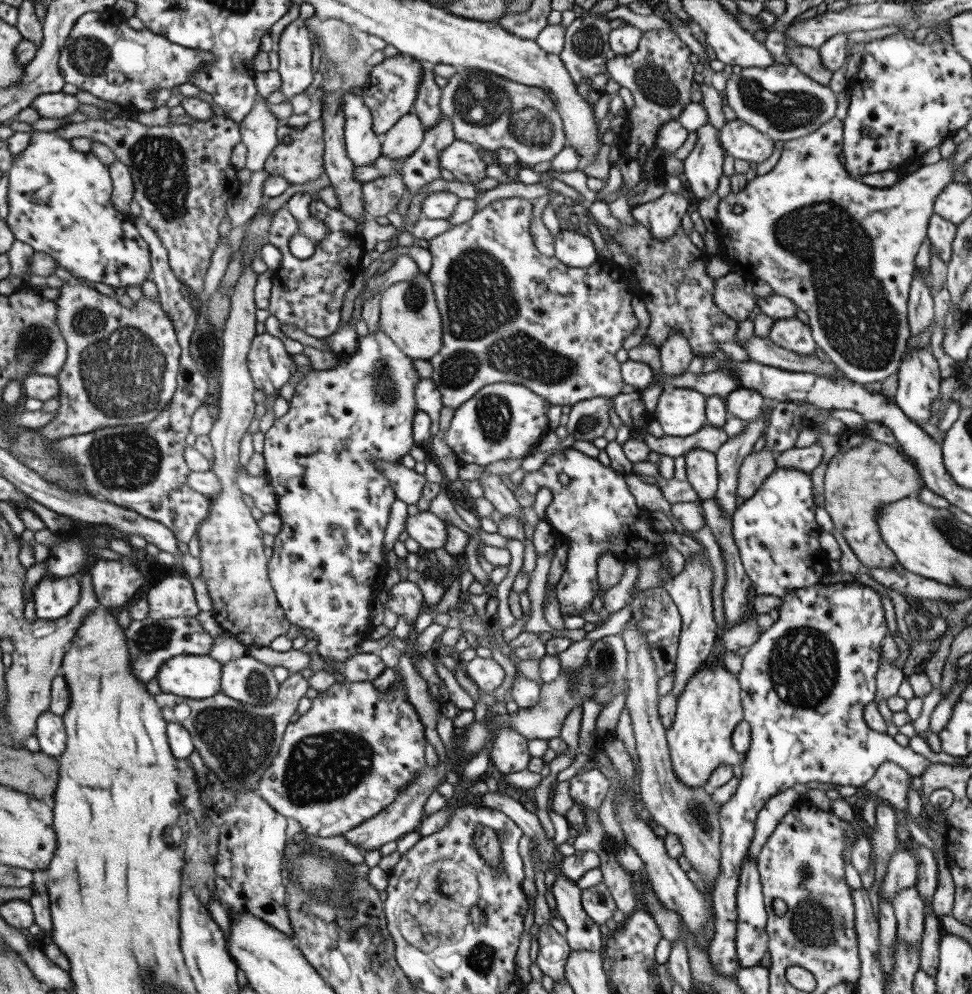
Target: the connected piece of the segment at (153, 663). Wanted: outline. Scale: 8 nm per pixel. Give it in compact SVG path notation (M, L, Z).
M150 616L142 620L132 621L126 629L126 641L129 645L129 654L132 670L136 677L143 682L151 682L159 678L160 668L170 658L179 655L209 655L215 642L205 625L195 616L185 618L159 618L153 620Z

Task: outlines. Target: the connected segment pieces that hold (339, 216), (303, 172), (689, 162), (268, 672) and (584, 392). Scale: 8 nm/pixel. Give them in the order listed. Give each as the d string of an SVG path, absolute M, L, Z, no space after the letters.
M319 199L309 203L310 212L316 219L327 225L328 232L324 238L312 245L310 257L305 260L297 258L289 250L293 236L300 232L300 222L295 215L283 206L275 211L268 242L282 253L283 263L272 279L269 314L281 323L295 324L315 339L323 339L335 332L339 324L341 294L349 288L353 274L361 270L359 258L363 252L364 239L356 222L346 217L341 211L327 207Z
M320 119L309 121L304 127L293 127L289 124L278 128L279 146L275 152L270 154L264 168L270 172L271 176L283 176L291 184L307 184L317 178L324 172L324 138L323 126Z
M706 122L695 133L695 146L682 160L682 174L689 182L687 188L693 192L693 198L699 201L715 192L725 152L719 144L718 130L712 124Z
M250 654L222 664L221 684L221 692L253 706L271 704L281 685L272 666Z
M511 197L495 200L483 209L475 211L474 215L457 226L449 227L449 230L430 238L427 248L430 252L430 269L427 272L431 283L436 307L441 317L441 348L437 354L433 354L428 362L431 364L431 378L433 385L437 387L441 395L441 405L453 410L457 409L463 402L473 397L477 390L495 382L509 382L510 384L521 384L532 394L543 398L550 405L569 406L586 399L603 398L609 399L616 396L624 386L620 374L620 364L615 359L616 352L622 348L623 341L635 330L637 319L633 316L631 306L630 283L621 267L613 263L611 259L598 258L593 264L585 268L573 268L565 266L558 258L542 255L530 239L530 214L532 202L519 197Z

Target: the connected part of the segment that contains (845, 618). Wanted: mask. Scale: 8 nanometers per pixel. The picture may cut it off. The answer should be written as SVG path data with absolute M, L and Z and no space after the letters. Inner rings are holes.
M845 582L842 584L830 584L823 586L821 583L815 583L811 586L801 587L795 590L790 590L780 596L778 606L777 620L769 626L765 632L759 635L757 641L751 646L748 646L747 652L742 656L741 669L737 673L736 679L740 686L740 705L742 706L742 719L748 722L750 728L750 741L748 749L744 752L742 761L740 762L741 777L738 778L738 785L733 796L727 802L724 802L718 809L718 824L719 828L719 875L715 880L715 885L712 888L712 910L714 920L714 934L710 939L710 944L707 948L707 960L711 964L711 970L723 978L734 978L737 971L740 969L737 961L736 950L734 945L734 936L736 933L736 912L735 909L735 890L737 890L737 879L739 879L739 870L741 870L741 862L745 858L745 852L748 852L749 844L753 840L755 834L756 814L761 810L764 802L771 798L774 794L783 792L791 788L793 784L805 784L805 782L819 782L819 784L836 784L837 786L855 786L860 787L865 784L873 776L875 769L885 761L893 761L898 764L903 770L906 770L911 778L923 774L925 767L930 763L923 756L911 751L909 747L902 747L896 743L893 737L885 736L875 729L870 729L863 720L862 710L866 704L872 702L875 692L874 674L877 672L879 664L878 652L881 646L881 640L887 632L887 626L883 617L883 609L877 592L862 585L860 582Z

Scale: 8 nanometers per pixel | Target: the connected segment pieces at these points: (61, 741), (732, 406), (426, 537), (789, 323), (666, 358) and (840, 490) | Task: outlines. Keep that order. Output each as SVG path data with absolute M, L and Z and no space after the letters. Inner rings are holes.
M46 710L41 714L35 732L41 750L59 759L68 745L66 729L64 717L55 714L52 710Z
M737 389L729 392L725 397L726 413L743 422L753 422L761 416L763 397L753 390Z
M419 511L416 515L406 516L401 530L405 530L408 537L413 538L421 548L431 551L444 548L448 537L444 521L429 511Z
M796 318L774 320L767 338L777 347L803 357L815 353L816 345L810 335L810 328Z
M677 331L667 335L667 340L658 348L658 354L661 361L661 372L667 378L687 372L686 369L693 357L685 338Z
M869 438L858 447L831 457L823 475L823 506L834 530L843 536L862 566L889 568L897 562L877 530L878 510L894 500L915 496L923 486L916 468L897 449Z

